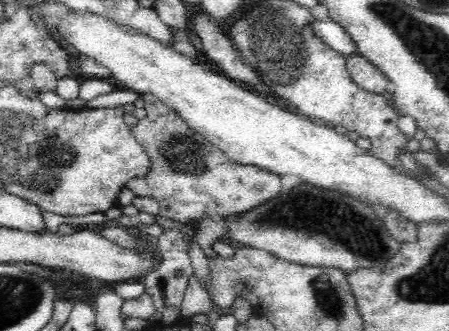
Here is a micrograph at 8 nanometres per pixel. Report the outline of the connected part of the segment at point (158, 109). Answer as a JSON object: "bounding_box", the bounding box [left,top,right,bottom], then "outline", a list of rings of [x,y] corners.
{"bounding_box":[127,93,282,224],"outline":[[[151,93],[143,95],[143,99],[146,116],[131,128],[131,133],[136,142],[143,147],[144,152],[151,158],[151,169],[147,177],[129,180],[127,186],[136,197],[148,197],[156,200],[159,205],[159,214],[164,219],[173,219],[184,224],[200,223],[204,219],[204,215],[208,215],[212,221],[222,223],[224,219],[243,216],[244,213],[267,204],[269,200],[280,193],[282,179],[276,173],[252,165],[232,162],[228,155],[217,149],[194,129],[188,127],[184,118],[180,117],[180,114],[176,113],[176,110],[173,110],[167,102],[163,102]]]}

